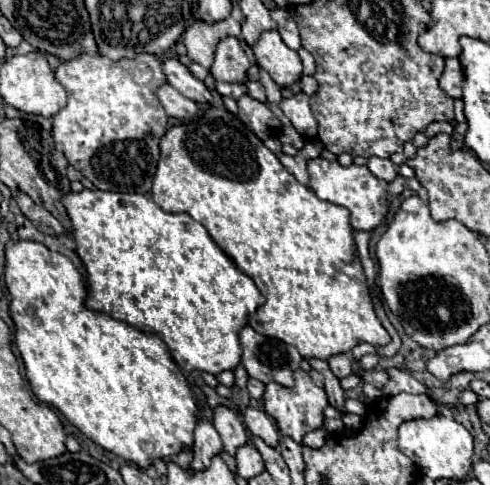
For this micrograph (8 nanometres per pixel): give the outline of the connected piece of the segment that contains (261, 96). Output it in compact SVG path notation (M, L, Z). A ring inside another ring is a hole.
M246 80L244 84L246 84L246 88L248 88L248 96L252 96L252 98L256 98L256 100L260 100L260 102L266 102L264 86L262 86L260 82L250 82L250 80Z

